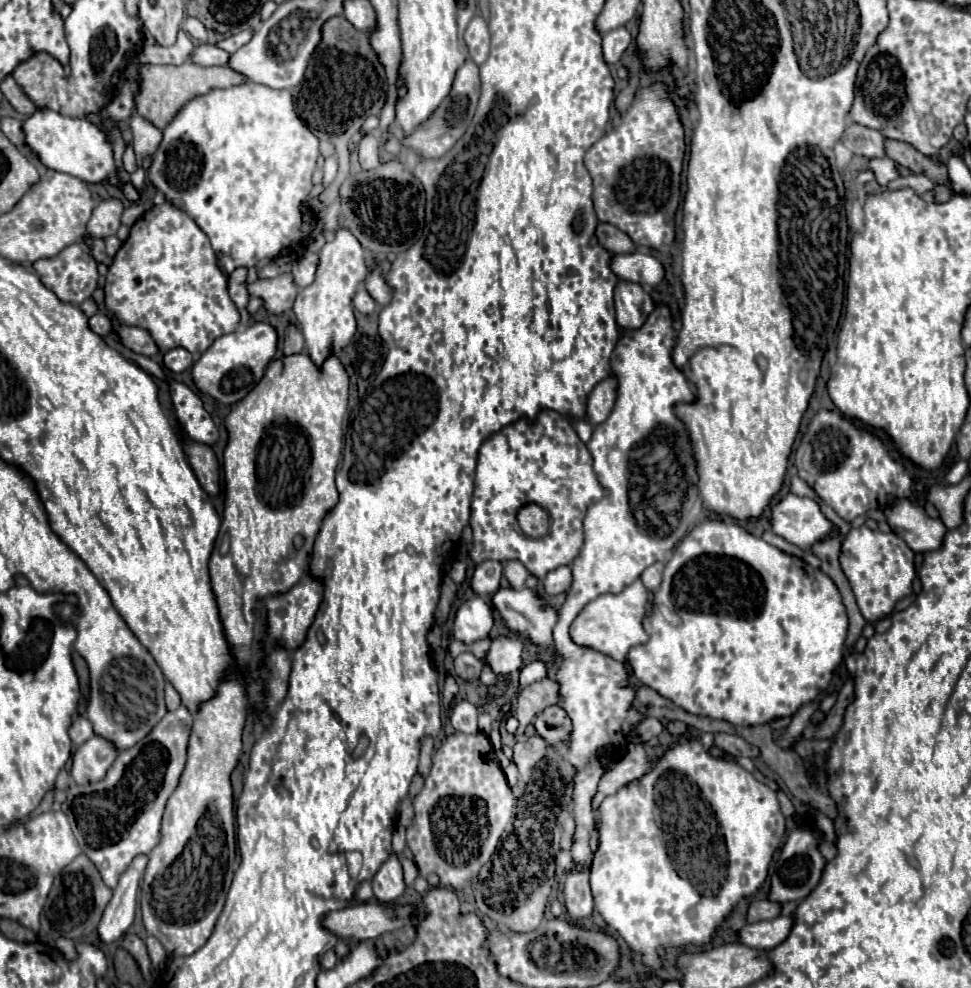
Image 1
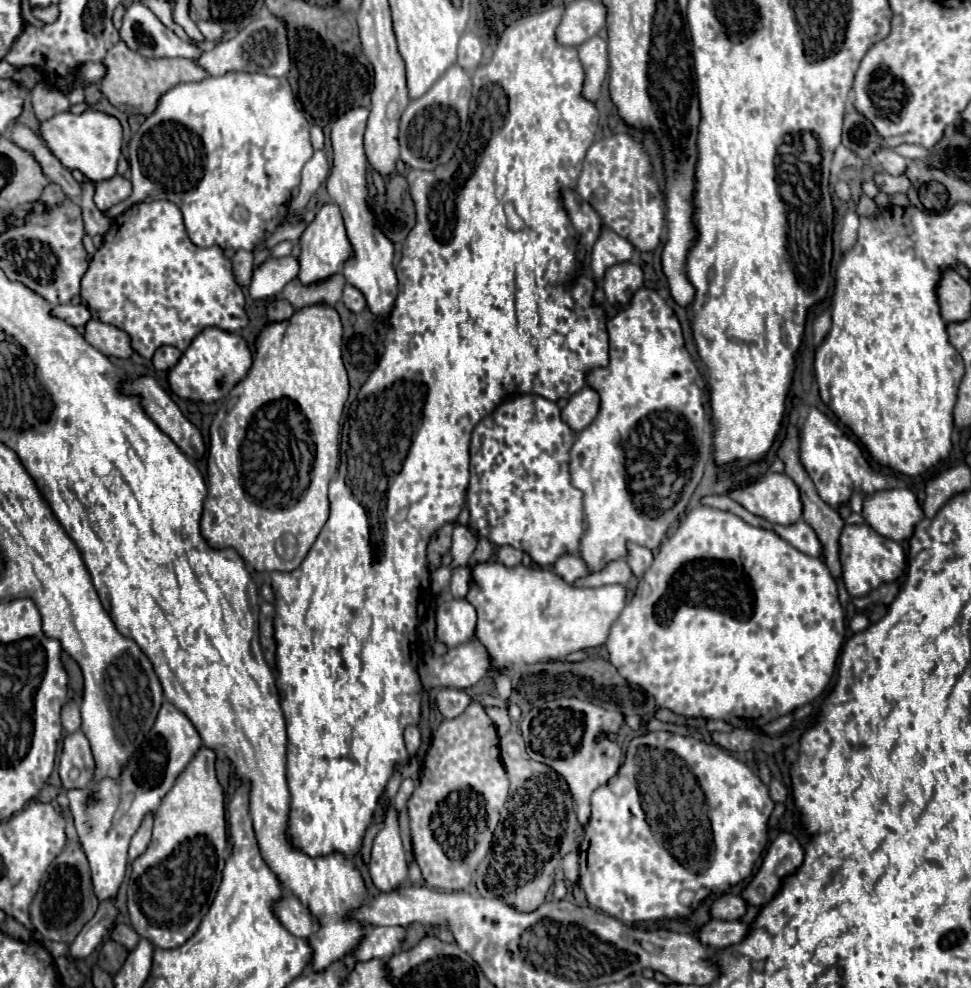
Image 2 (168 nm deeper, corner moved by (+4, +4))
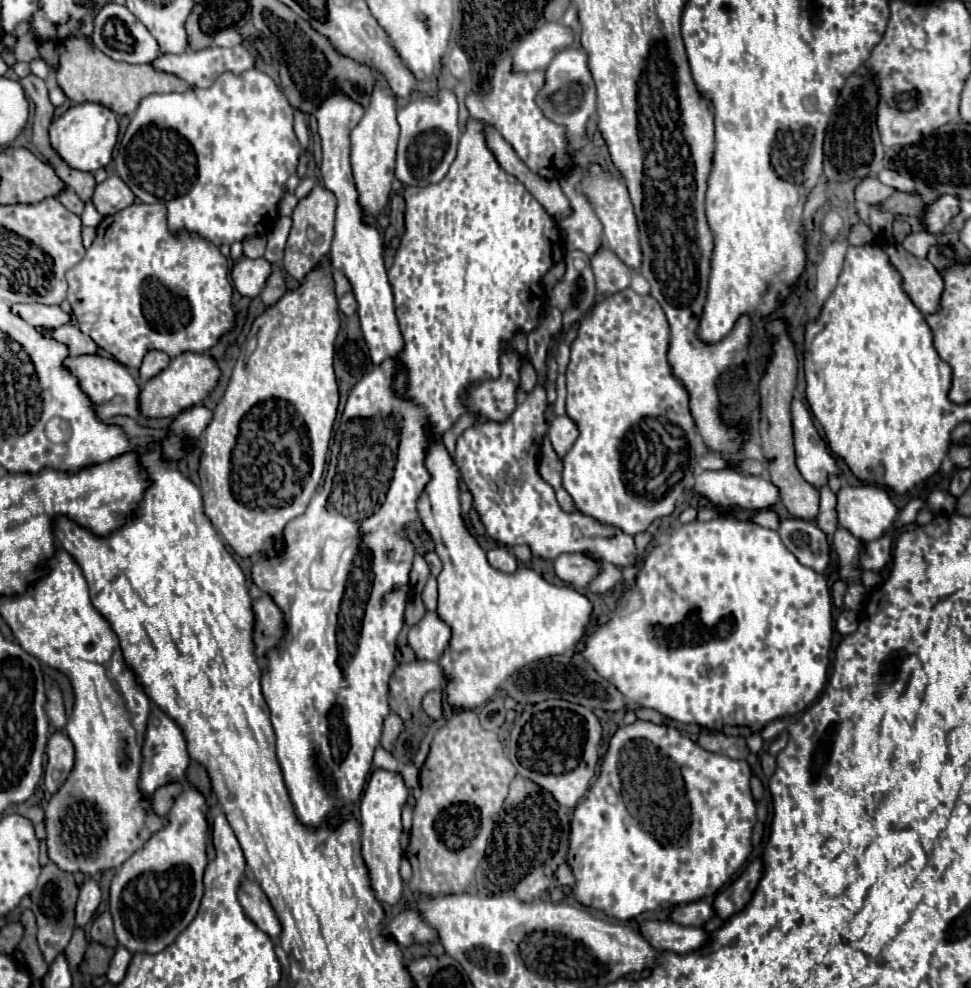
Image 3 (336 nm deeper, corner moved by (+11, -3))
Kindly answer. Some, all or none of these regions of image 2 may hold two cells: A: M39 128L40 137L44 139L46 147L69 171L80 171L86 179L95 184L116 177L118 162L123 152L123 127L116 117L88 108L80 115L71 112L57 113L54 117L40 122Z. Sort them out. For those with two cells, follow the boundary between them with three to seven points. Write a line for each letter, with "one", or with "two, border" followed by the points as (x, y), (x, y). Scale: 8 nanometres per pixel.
A: one

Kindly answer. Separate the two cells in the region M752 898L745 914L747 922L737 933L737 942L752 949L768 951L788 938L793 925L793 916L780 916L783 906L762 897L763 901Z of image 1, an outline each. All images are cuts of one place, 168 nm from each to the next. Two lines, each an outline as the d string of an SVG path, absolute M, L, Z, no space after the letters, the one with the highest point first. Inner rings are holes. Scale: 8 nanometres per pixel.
M766 896L762 897L763 901L756 901L755 899L752 898L745 914L745 922L747 924L774 919L776 916L780 916L782 904L770 901Z
M776 916L774 919L746 924L737 933L737 942L752 949L768 951L788 938L793 916Z

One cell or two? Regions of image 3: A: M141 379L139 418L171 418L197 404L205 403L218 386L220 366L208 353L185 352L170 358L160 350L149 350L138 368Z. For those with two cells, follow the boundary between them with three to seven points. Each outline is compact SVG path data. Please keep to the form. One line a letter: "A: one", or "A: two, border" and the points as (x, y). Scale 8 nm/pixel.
A: two, border (172, 358), (159, 373), (141, 384)

